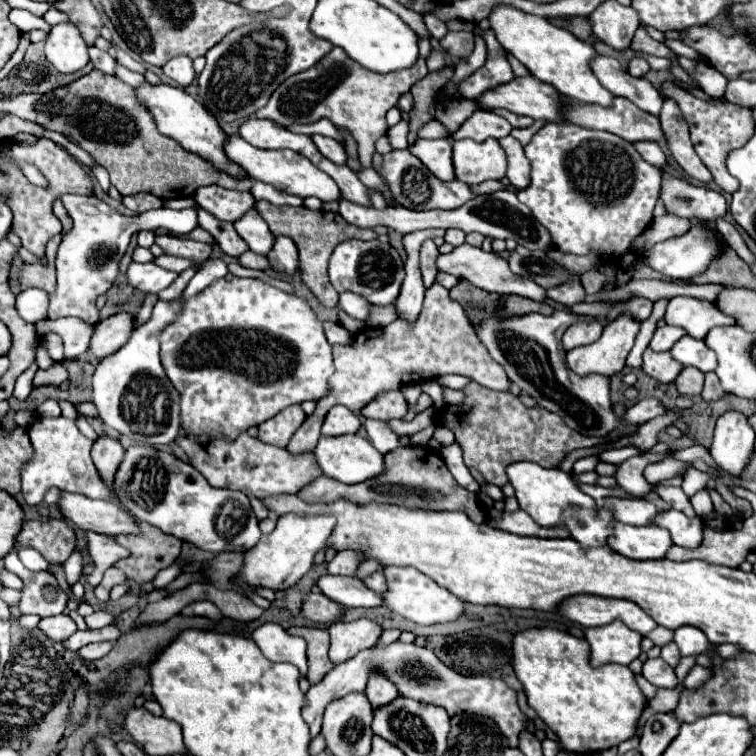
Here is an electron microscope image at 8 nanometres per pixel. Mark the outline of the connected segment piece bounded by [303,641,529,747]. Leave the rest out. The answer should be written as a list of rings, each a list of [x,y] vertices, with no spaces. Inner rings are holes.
[[[395,641],[391,645],[375,645],[371,649],[359,651],[349,661],[335,665],[333,671],[327,673],[321,683],[311,685],[311,689],[305,695],[307,707],[303,709],[303,719],[311,721],[311,737],[315,737],[321,731],[321,717],[323,717],[325,707],[331,701],[345,697],[347,693],[365,691],[367,679],[371,677],[373,671],[383,673],[393,685],[397,685],[401,697],[411,697],[415,701],[445,707],[449,717],[467,713],[467,715],[493,719],[499,731],[509,739],[509,747],[517,747],[519,733],[527,729],[529,719],[527,715],[521,713],[517,705],[517,693],[503,679],[495,679],[487,675],[461,675],[455,669],[447,667],[431,649],[419,647],[413,643]]]

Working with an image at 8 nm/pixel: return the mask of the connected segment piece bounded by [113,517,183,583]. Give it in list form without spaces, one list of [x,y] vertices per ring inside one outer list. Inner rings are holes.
[[[137,517],[133,519],[139,523],[141,533],[137,535],[123,533],[113,537],[119,545],[131,551],[131,557],[117,561],[115,567],[119,567],[127,579],[135,583],[147,583],[147,581],[153,581],[161,569],[177,561],[177,557],[181,555],[183,541],[161,533],[157,527],[143,523]]]

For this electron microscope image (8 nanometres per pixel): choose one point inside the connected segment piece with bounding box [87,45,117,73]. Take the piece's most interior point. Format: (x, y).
(102, 60)

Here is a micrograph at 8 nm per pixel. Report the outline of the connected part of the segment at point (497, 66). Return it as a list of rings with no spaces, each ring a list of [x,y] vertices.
[[[489,29],[483,37],[485,37],[485,43],[487,43],[487,51],[489,51],[487,53],[487,61],[471,77],[467,77],[465,81],[461,81],[459,93],[465,99],[477,99],[479,93],[487,91],[489,87],[497,87],[497,85],[509,83],[515,77],[513,71],[511,71],[509,61],[505,59],[503,47],[495,39],[493,31]]]

